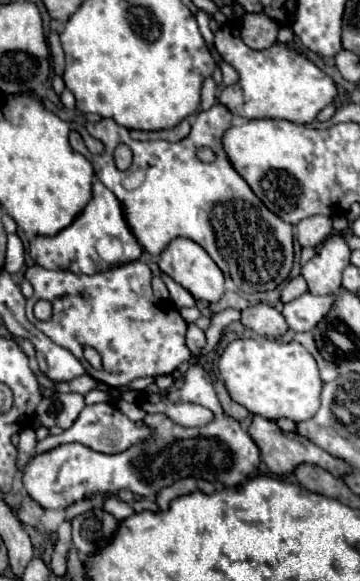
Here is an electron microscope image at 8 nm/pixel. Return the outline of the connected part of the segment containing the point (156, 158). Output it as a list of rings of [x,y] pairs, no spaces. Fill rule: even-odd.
[[[215,104],[209,110],[201,110],[191,126],[191,134],[175,144],[165,140],[131,140],[127,128],[115,124],[113,120],[87,124],[87,132],[105,144],[105,154],[93,156],[77,132],[71,132],[69,142],[75,152],[83,154],[93,164],[95,176],[121,200],[133,234],[149,254],[161,254],[173,238],[189,238],[205,248],[213,262],[233,278],[239,290],[247,294],[267,292],[285,282],[293,268],[293,226],[275,216],[235,172],[221,144],[223,134],[231,128],[231,124],[233,114],[229,108]],[[121,142],[133,152],[131,172],[137,168],[145,172],[143,182],[135,190],[123,188],[123,172],[117,170],[113,162],[113,152]],[[203,146],[217,154],[215,162],[205,164],[197,158],[197,150]]]

